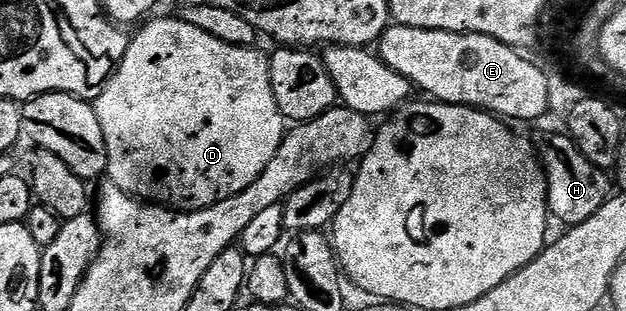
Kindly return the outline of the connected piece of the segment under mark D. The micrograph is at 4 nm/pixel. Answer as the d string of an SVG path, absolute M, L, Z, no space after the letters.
M174 18L170 28L133 33L124 58L93 101L100 130L104 130L109 171L130 176L129 187L135 193L178 210L207 208L252 186L288 131L272 94L267 53L258 51L257 47L228 46L180 18Z

